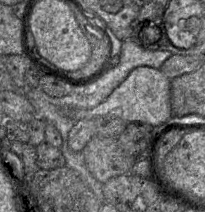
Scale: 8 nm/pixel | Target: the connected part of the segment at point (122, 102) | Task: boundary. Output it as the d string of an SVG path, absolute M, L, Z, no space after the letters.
M139 66L98 106L91 109L63 109L63 113L74 122L118 115L126 122L140 122L156 128L172 118L171 80L160 69Z

